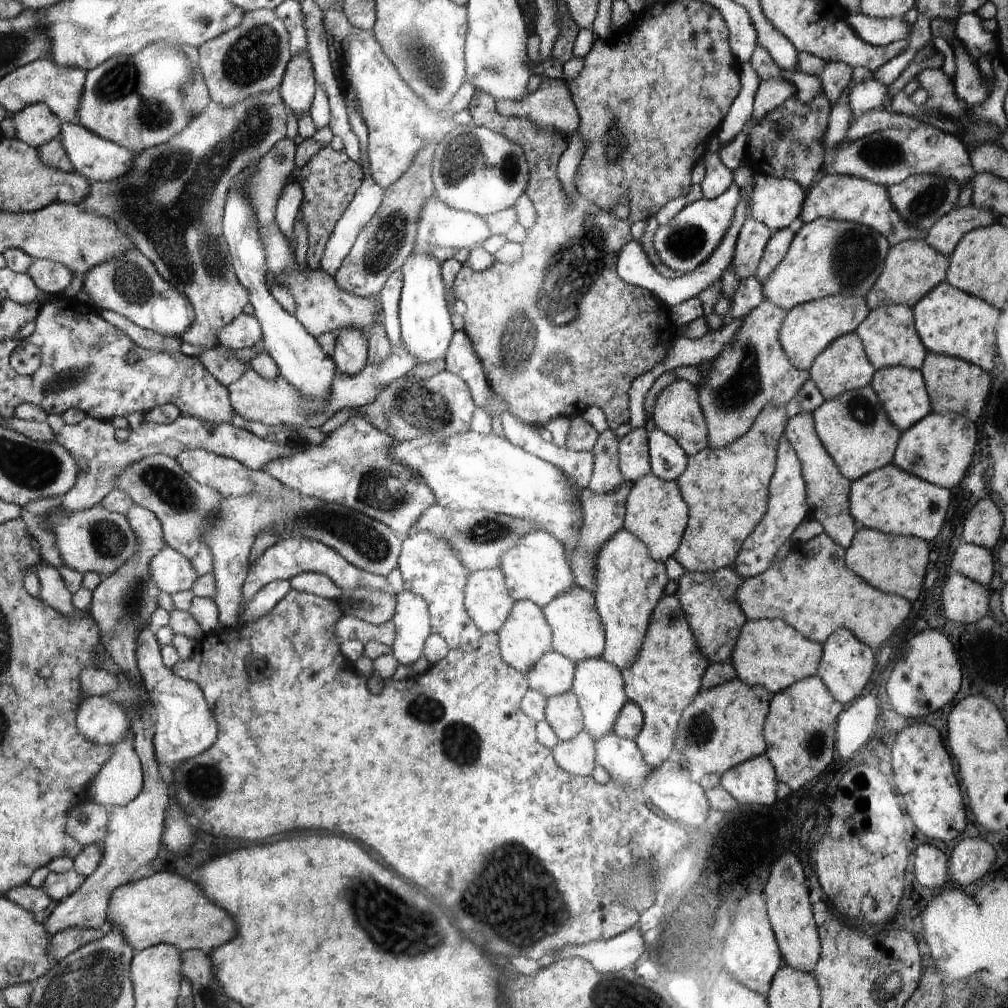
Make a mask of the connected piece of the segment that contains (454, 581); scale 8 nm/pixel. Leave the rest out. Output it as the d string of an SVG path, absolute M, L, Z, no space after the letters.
M430 531L409 534L401 544L397 568L402 574L404 590L419 594L426 600L431 632L442 636L452 650L476 651L483 634L465 607L465 586L471 572L456 557L455 550L446 542L434 539Z

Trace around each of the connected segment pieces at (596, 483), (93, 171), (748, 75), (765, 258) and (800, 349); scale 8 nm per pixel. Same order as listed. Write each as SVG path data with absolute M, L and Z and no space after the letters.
M608 428L598 435L591 449L593 456L593 475L589 487L598 494L612 492L624 482L619 467L619 437Z
M80 122L62 124L59 137L76 172L85 176L90 183L121 179L132 170L134 154L114 141L104 140L96 133L90 132Z
M750 62L740 64L741 89L738 96L729 106L725 119L721 122L719 132L715 138L719 145L723 145L734 138L744 128L753 113L755 96L760 86L759 76L754 72Z
M788 227L774 231L770 240L766 243L764 254L758 263L754 276L763 282L772 274L772 271L780 264L790 248L794 233Z
M832 295L810 302L797 304L786 313L780 327L780 342L788 360L797 368L808 371L814 359L838 337L854 333L858 325L868 316L866 298Z

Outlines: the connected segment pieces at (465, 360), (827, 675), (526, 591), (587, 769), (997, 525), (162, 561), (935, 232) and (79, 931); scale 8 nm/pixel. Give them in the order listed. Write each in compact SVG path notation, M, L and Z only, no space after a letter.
M463 330L454 331L444 359L446 370L457 374L468 385L476 406L487 408L484 398L491 394L491 388L480 359Z
M840 628L838 632L834 632L823 643L823 651L820 662L817 666L817 676L822 679L830 694L842 704L854 702L865 690L872 672L874 672L874 653L869 646L863 642L856 640L846 628Z
M544 531L526 533L501 556L502 572L506 588L515 601L532 601L540 608L545 607L556 595L573 583L571 566L564 556L563 546L554 536Z
M584 730L573 739L560 741L553 749L556 764L571 776L590 777L595 764L595 740Z
M980 500L970 510L962 540L992 550L1002 536L1003 516L992 500Z
M165 546L150 561L151 577L162 593L190 591L199 577L195 566L172 547Z
M974 204L963 208L956 206L929 228L924 240L934 250L950 257L967 232L990 226L996 221L997 216L988 209Z
M65 928L60 930L59 933L53 934L52 947L49 948L49 952L51 957L60 960L85 944L102 938L104 935L102 929Z

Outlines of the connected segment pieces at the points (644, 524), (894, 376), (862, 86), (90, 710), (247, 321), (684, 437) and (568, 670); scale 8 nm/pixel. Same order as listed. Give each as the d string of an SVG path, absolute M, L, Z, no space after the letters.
M652 473L633 483L625 504L624 528L637 536L647 547L655 561L665 562L678 550L689 519L689 508L676 481L665 481Z
M903 366L884 367L875 370L870 385L874 389L880 404L884 407L889 421L900 432L908 430L932 411L928 389L921 370Z
M873 76L851 86L849 95L849 108L854 122L858 117L874 109L890 106L887 86L878 82Z
M108 695L91 696L80 703L76 726L89 741L110 746L127 736L128 718L127 712Z
M242 312L232 323L219 330L218 344L236 351L254 347L262 342L262 333L255 315Z
M678 379L664 388L654 403L652 416L655 426L674 437L688 457L709 446L706 419L699 403L699 390L688 381Z
M550 650L527 672L529 688L540 691L547 699L571 689L575 663L559 652Z

